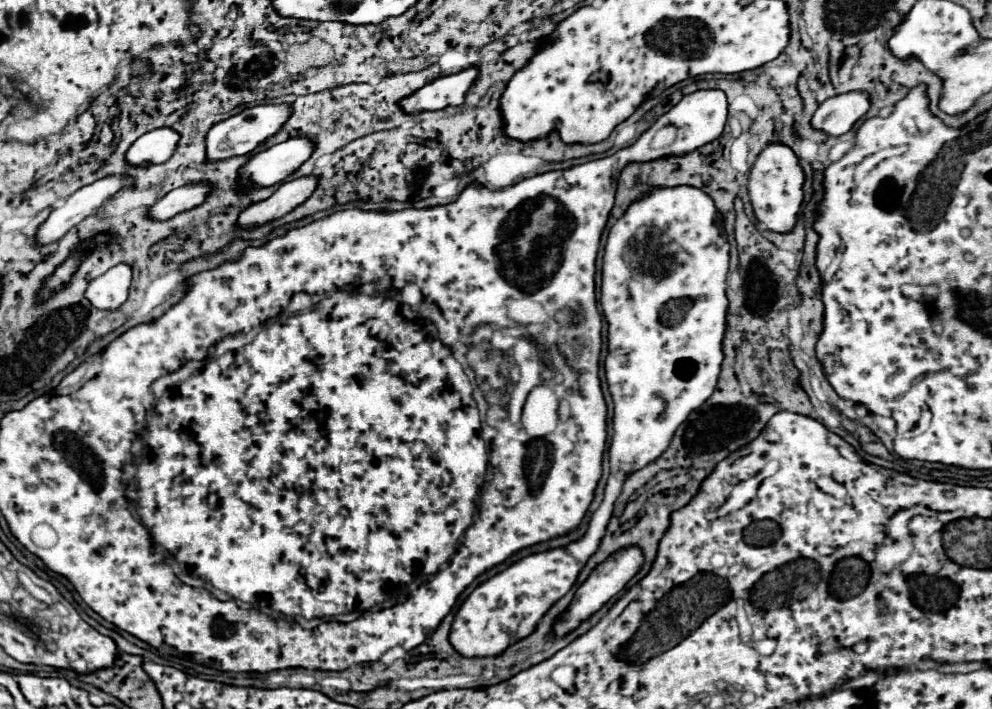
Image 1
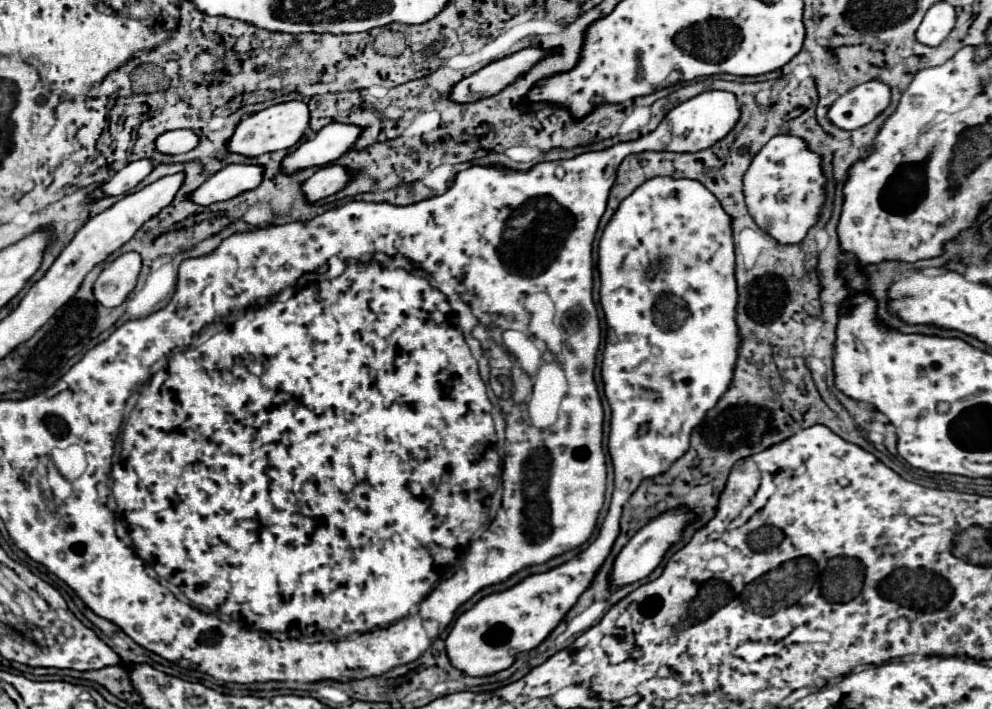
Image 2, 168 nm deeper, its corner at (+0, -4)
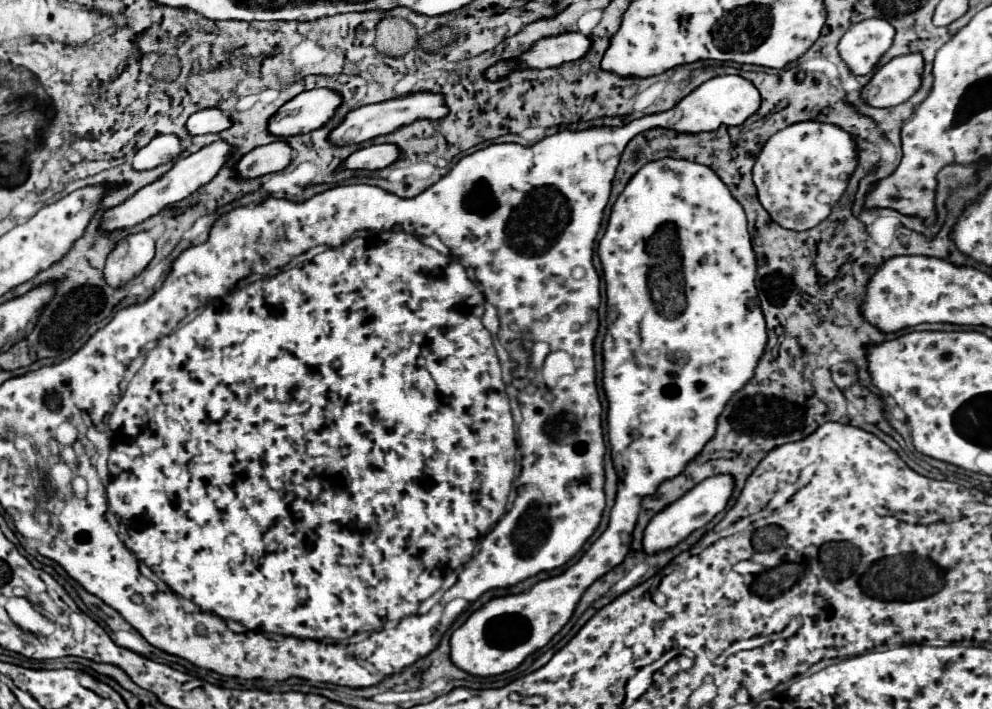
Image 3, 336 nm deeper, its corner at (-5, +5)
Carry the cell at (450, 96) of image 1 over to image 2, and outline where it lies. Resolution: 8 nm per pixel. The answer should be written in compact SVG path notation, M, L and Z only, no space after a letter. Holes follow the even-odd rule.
M529 47L529 49L521 49L513 55L507 55L499 61L489 63L487 67L479 69L477 73L465 77L463 81L459 81L453 89L451 89L451 99L457 103L471 103L471 101L479 101L483 97L493 97L497 93L501 93L501 89L505 89L505 85L511 85L513 81L517 81L517 77L521 77L521 73L527 73L533 65L537 65L537 61L559 53L561 49L541 49L541 47Z

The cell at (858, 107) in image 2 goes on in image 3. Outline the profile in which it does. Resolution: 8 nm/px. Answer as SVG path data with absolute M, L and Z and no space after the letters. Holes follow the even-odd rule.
M906 54L878 68L872 80L860 90L862 100L872 108L892 108L906 102L920 88L924 60L920 54Z

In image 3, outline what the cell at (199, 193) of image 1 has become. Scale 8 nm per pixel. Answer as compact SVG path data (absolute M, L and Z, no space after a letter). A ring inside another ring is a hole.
M276 140L272 144L258 146L258 148L250 150L248 154L244 154L232 166L232 170L236 172L238 178L252 180L252 178L260 178L264 174L284 170L290 164L290 160L292 160L290 146L284 140Z

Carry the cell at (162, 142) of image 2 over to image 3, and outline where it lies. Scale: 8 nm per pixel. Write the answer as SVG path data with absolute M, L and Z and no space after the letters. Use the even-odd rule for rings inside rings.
M214 108L208 110L200 110L196 114L192 114L186 122L186 130L190 132L190 136L198 136L198 134L210 134L210 132L222 132L230 126L230 120Z

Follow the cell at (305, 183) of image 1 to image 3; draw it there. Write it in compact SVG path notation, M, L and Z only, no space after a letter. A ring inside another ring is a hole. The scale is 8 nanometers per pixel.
M380 144L380 146L368 146L352 152L338 170L380 170L390 166L398 158L398 148L392 144Z

